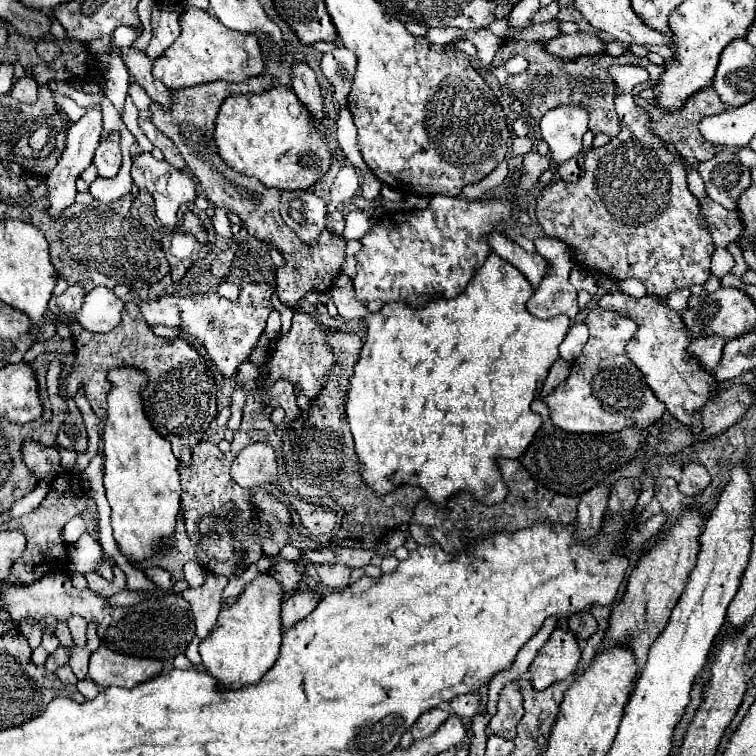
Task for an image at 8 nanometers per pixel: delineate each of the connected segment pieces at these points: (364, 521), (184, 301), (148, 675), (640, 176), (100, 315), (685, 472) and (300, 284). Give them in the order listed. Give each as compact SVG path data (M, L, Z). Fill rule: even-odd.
M330 331L328 343L334 351L334 367L322 393L312 401L310 415L302 415L296 423L284 431L284 461L290 483L300 497L330 497L344 507L344 519L340 525L340 537L332 539L332 545L370 549L374 547L386 529L398 529L414 515L416 503L424 497L424 491L416 485L400 485L388 493L388 497L376 497L374 491L362 481L358 471L358 459L354 455L354 441L346 421L346 393L354 371L354 363L360 357L360 337L356 333Z
M244 283L236 301L228 301L218 293L200 293L192 297L166 295L154 301L136 301L136 305L150 327L182 327L184 333L190 333L206 347L208 355L216 361L224 377L232 377L238 371L240 363L250 357L260 333L266 327L268 313L272 311L270 297L272 291L266 283Z
M98 647L90 655L90 679L102 687L136 687L162 673L160 659L140 659Z
M638 65L610 67L610 77L620 83L620 95L616 97L616 113L620 119L620 133L604 147L592 147L586 153L586 173L578 181L554 181L538 195L536 219L548 237L562 239L574 249L576 261L584 271L600 271L612 279L640 279L648 293L668 297L676 289L690 285L704 285L710 277L710 257L716 249L712 233L704 227L698 199L688 189L686 161L682 155L668 149L668 145L656 137L650 129L648 111L636 105L632 89L640 83L648 83L650 75Z
M96 287L84 297L84 305L76 315L68 319L78 321L84 329L94 333L108 333L120 325L124 311L124 301L114 295L108 287Z
M690 463L682 469L682 479L678 481L678 487L684 495L694 497L694 495L702 493L710 485L710 481L712 481L712 477L710 477L710 473L706 471L704 465Z
M262 73L256 77L248 77L242 83L226 83L226 81L216 81L216 83L204 83L196 87L184 87L184 89L170 89L172 103L166 109L164 105L152 101L148 111L150 111L150 121L158 131L162 131L166 137L174 141L178 151L182 153L188 169L194 173L198 179L204 195L216 205L216 207L226 207L234 211L236 215L242 217L244 225L248 227L250 235L276 245L276 249L282 253L286 259L284 267L276 271L276 289L278 297L282 303L294 307L308 291L328 291L332 287L332 281L340 275L342 263L346 259L346 237L338 233L324 231L320 241L310 247L302 243L296 233L282 221L278 213L280 205L280 189L276 187L264 187L258 179L246 177L230 167L220 159L216 145L214 145L214 119L218 115L218 107L222 101L230 95L240 95L240 93L264 93L272 87L272 75Z

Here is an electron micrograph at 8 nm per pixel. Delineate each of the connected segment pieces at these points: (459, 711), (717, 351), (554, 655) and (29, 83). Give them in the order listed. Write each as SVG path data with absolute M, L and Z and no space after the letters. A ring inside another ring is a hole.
M468 693L468 695L460 695L460 697L452 699L450 709L458 717L470 721L478 713L478 709L480 709L480 693Z
M706 335L704 339L692 341L688 351L704 365L706 371L712 371L720 363L720 359L722 359L724 343L726 341L720 339L720 335Z
M556 627L528 669L532 687L536 691L544 691L552 683L564 681L574 673L578 661L580 661L578 641L570 635L570 631Z
M22 75L14 79L10 93L22 103L36 103L36 91L38 91L38 83L32 77Z

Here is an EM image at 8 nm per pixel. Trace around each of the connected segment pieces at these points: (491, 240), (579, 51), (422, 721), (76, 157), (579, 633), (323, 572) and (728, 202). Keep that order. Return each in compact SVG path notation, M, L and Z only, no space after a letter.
M492 231L488 235L488 245L492 249L496 249L496 253L502 259L510 261L516 269L520 269L524 273L524 277L530 281L532 287L538 287L540 281L548 275L550 263L540 253L528 253L528 251L524 251L520 245L516 245L510 239L506 239L502 233Z
M578 31L572 35L558 35L556 39L550 39L544 45L550 53L558 57L566 57L566 59L604 53L604 41L598 35L586 33L586 31Z
M436 707L436 709L426 711L424 715L420 715L420 719L412 725L410 731L412 731L414 739L424 739L424 737L432 735L448 717L450 717L450 711Z
M90 105L86 109L86 113L76 121L72 123L72 127L68 129L68 141L66 141L66 149L62 151L62 157L58 161L58 165L48 173L46 181L48 181L48 197L50 197L50 207L48 207L48 213L50 215L60 215L62 209L66 209L68 205L74 203L74 197L76 197L76 177L92 163L92 157L94 157L94 151L100 143L100 135L102 135L102 107L100 105Z
M582 611L580 615L572 615L568 619L568 627L574 633L574 637L582 643L598 629L598 623L596 623L596 619L588 611Z
M326 563L318 569L318 575L320 575L322 583L332 587L332 589L348 587L350 573L352 573L352 569L346 567L346 565L340 565L340 563Z
M720 151L710 161L698 163L706 193L718 205L736 211L736 199L752 185L750 169L744 167L734 151Z

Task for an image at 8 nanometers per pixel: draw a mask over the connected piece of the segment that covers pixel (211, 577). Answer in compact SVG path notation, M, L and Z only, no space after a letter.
M208 573L206 583L198 589L186 589L182 593L184 599L192 605L194 621L196 621L196 637L206 639L212 627L216 625L216 617L220 613L220 595L226 587L228 579L224 575Z

